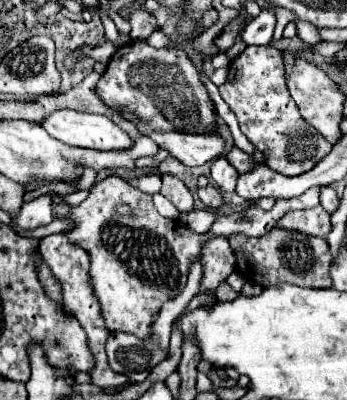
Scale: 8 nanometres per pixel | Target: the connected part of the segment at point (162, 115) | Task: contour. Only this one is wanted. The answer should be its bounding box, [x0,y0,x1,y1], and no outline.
[97,39,217,133]

